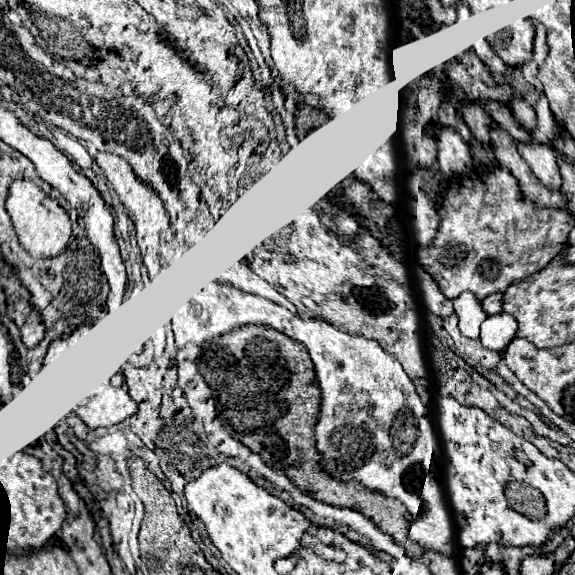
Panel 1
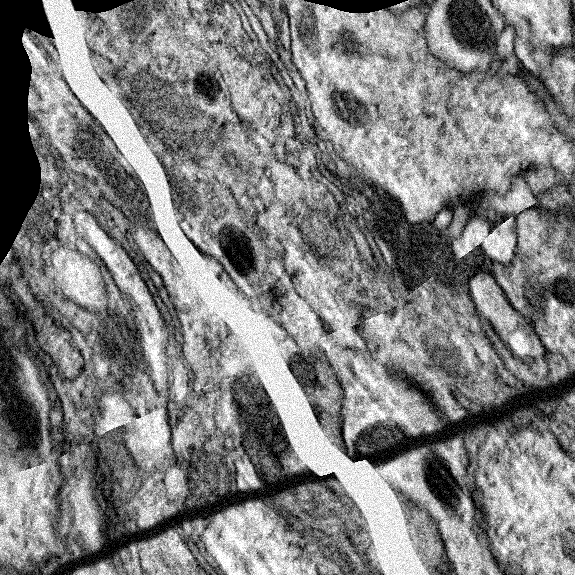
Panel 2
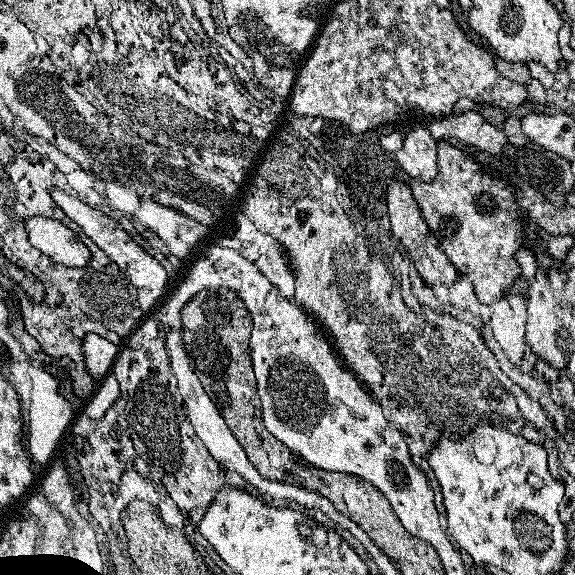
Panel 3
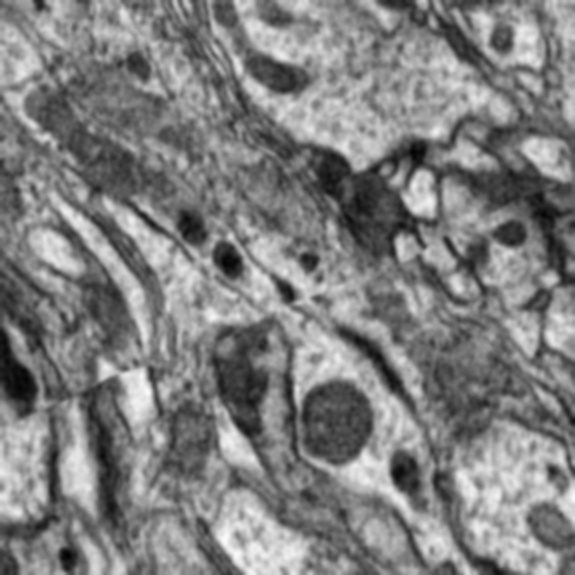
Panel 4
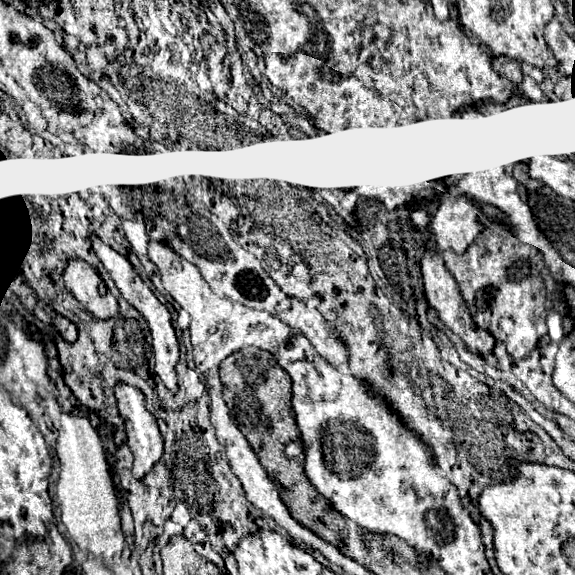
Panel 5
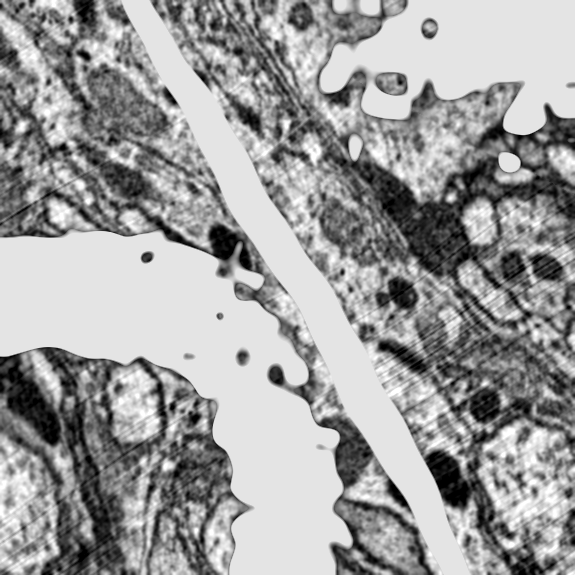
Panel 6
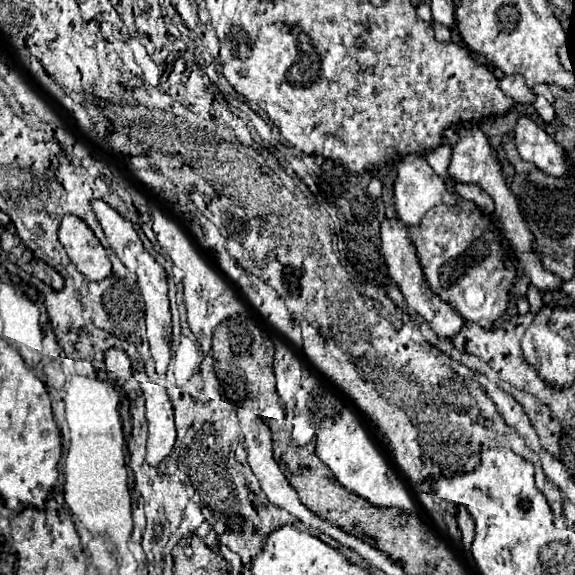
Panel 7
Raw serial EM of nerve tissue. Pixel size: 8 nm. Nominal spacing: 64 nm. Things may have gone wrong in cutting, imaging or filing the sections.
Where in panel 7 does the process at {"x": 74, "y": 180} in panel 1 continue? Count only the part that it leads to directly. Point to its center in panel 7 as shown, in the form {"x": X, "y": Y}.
{"x": 121, "y": 235}

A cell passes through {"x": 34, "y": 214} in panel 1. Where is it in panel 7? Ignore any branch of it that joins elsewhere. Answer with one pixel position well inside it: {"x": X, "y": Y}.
{"x": 88, "y": 256}

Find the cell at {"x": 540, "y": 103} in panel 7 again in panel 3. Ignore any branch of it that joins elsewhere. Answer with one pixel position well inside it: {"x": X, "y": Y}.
{"x": 536, "y": 90}

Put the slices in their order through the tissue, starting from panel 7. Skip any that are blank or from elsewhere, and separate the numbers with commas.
7, 5, 3, 4, 2, 6, 1

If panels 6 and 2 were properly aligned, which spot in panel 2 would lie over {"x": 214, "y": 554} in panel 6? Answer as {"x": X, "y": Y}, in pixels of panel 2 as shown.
{"x": 208, "y": 533}

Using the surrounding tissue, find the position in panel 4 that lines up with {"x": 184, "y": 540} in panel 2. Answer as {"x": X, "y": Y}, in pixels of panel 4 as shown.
{"x": 185, "y": 523}

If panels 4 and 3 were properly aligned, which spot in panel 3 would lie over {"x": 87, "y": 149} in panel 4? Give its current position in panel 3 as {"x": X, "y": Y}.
{"x": 86, "y": 138}

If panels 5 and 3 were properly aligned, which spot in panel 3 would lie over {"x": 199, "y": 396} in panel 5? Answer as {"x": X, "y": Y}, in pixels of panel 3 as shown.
{"x": 162, "y": 346}

